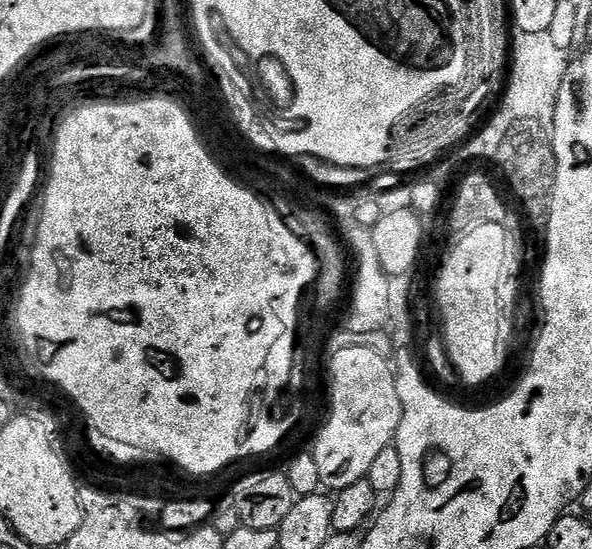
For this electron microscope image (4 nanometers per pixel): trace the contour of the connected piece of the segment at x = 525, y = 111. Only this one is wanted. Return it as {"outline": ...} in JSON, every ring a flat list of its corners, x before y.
{"outline":[[516,30,511,37,511,64,507,77,509,87,505,95,505,102,503,102,504,106,506,108,517,107,517,114,521,118,527,118,536,113,548,114,557,102,570,60,568,50,559,47,549,31,523,32]]}

